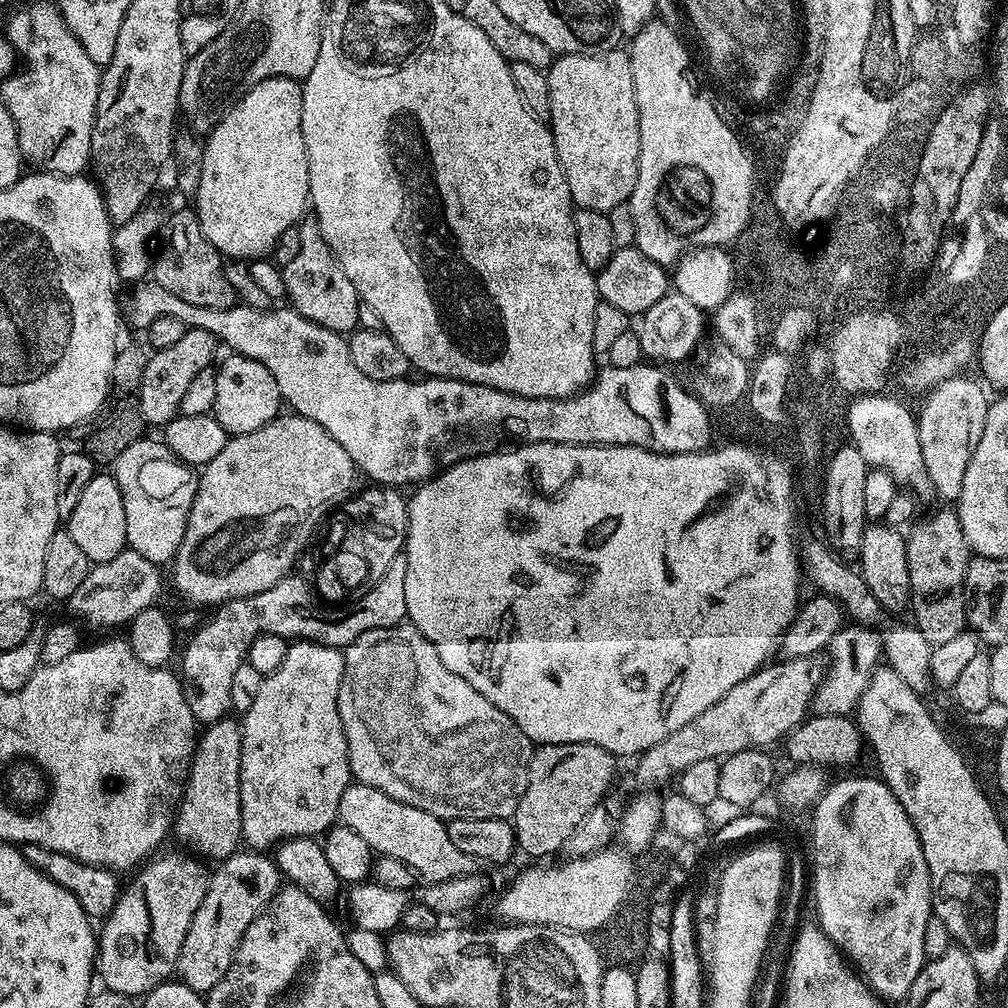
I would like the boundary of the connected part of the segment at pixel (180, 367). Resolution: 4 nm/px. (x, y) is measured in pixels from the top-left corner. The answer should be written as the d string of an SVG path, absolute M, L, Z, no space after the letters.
M190 328L186 334L182 334L178 342L174 342L174 346L155 349L149 355L146 374L142 374L142 386L138 393L140 413L144 415L145 425L163 426L176 417L190 382L194 382L201 370L213 363L212 355L216 348L218 349L216 337L208 334L206 330Z

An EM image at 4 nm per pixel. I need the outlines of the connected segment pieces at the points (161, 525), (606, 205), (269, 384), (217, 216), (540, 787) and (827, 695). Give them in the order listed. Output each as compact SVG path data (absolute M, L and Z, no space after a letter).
M141 438L134 446L126 446L122 454L114 461L114 475L120 493L122 506L126 509L127 547L142 554L151 564L164 566L176 557L178 546L182 546L182 534L186 534L186 522L190 518L190 506L194 506L197 473L168 449L168 445L159 439Z
M613 50L611 52L599 52L593 56L586 54L574 54L573 56L557 55L552 61L552 65L546 69L548 85L550 86L550 110L548 120L554 138L556 153L560 159L562 170L566 174L566 182L570 186L572 202L576 208L585 208L595 212L609 212L614 210L614 206L626 204L631 201L634 182L638 178L638 150L640 149L640 139L638 138L638 106L634 98L634 74L632 73L632 57L627 51Z
M235 354L227 357L224 365L216 368L218 391L214 393L212 412L220 425L232 436L250 434L271 420L276 419L282 412L282 401L278 382L274 382L274 374L262 366L262 362L254 362L248 356Z
M285 76L270 78L248 91L213 126L203 141L201 181L194 199L194 211L202 226L202 234L206 234L209 242L225 257L267 257L281 234L297 227L309 207L310 174L302 134L303 93L303 87L297 81Z
M541 744L532 753L532 761L528 767L528 781L526 782L526 794L522 794L522 802L518 802L518 810L512 816L512 826L516 829L516 846L521 853L525 852L528 856L548 856L544 858L552 858L556 851L563 849L568 843L570 834L574 834L574 830L578 830L578 826L582 826L584 819L590 814L590 810L601 807L604 795L608 792L608 787L612 784L612 779L616 776L617 757L608 752L602 746L594 746L593 744Z
M853 623L851 626L845 626L841 628L840 632L836 637L832 639L830 645L830 653L832 652L832 668L830 664L830 671L825 675L824 679L820 681L820 687L816 689L816 694L812 698L812 703L810 705L811 711L818 716L846 716L851 717L856 710L856 704L862 698L862 694L866 690L866 686L870 682L870 678L876 673L876 669L881 667L882 664L882 636L876 633L877 629L872 626L865 626L863 624Z

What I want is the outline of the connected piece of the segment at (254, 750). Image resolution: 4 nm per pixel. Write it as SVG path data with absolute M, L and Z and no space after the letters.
M293 640L282 666L264 677L254 706L243 713L241 834L249 849L268 850L291 836L316 838L337 823L338 802L354 780L336 701L343 669L341 649Z

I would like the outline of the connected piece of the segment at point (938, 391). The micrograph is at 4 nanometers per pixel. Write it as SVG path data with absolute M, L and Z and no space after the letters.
M968 374L952 376L935 385L925 395L929 396L925 398L924 405L918 409L918 441L925 472L929 475L933 493L937 497L940 495L944 502L959 500L962 482L966 479L966 466L970 466L970 458L974 458L974 450L986 426L990 396L984 393L985 385L977 380L971 380Z

